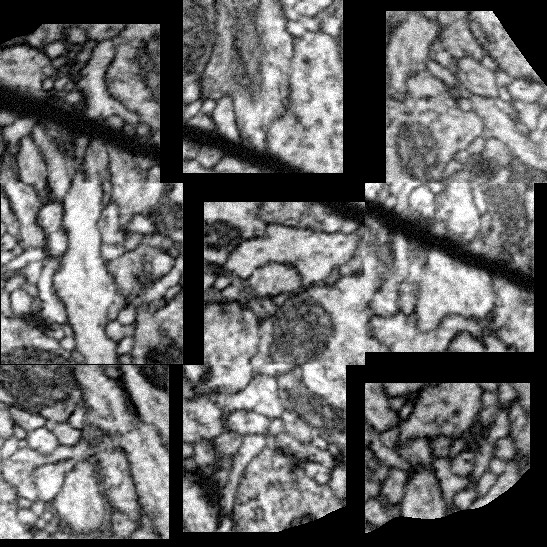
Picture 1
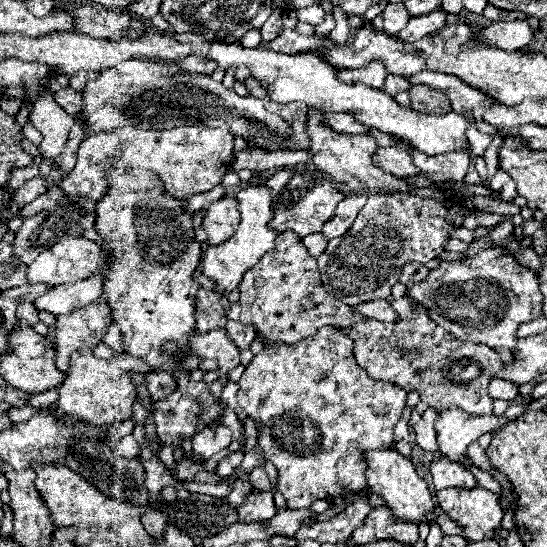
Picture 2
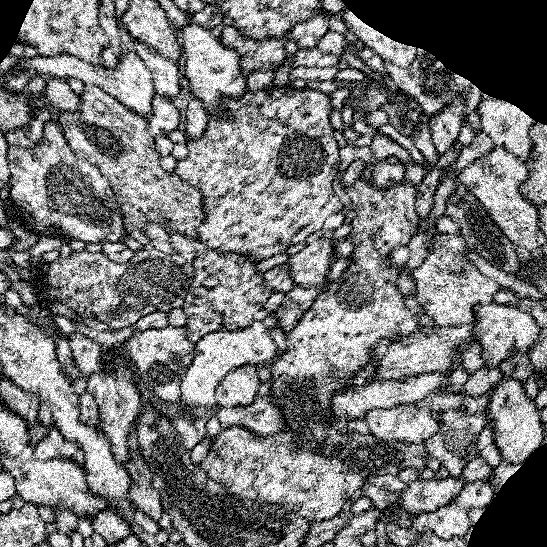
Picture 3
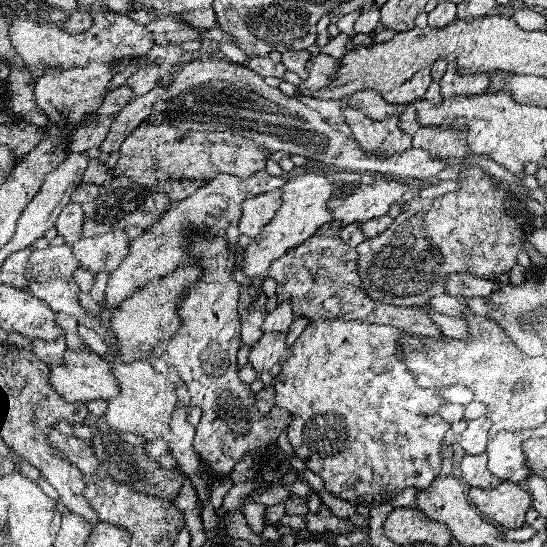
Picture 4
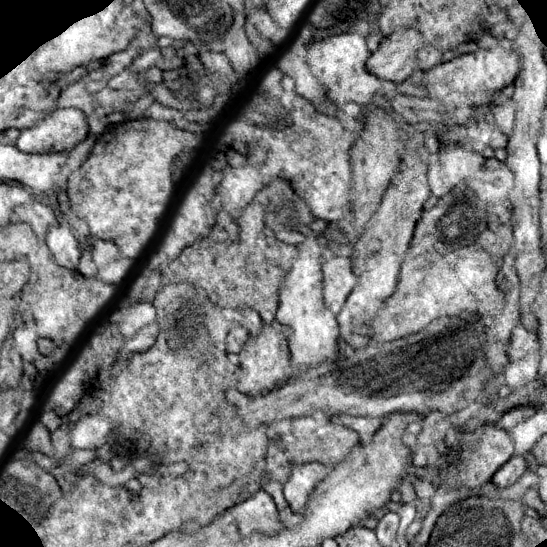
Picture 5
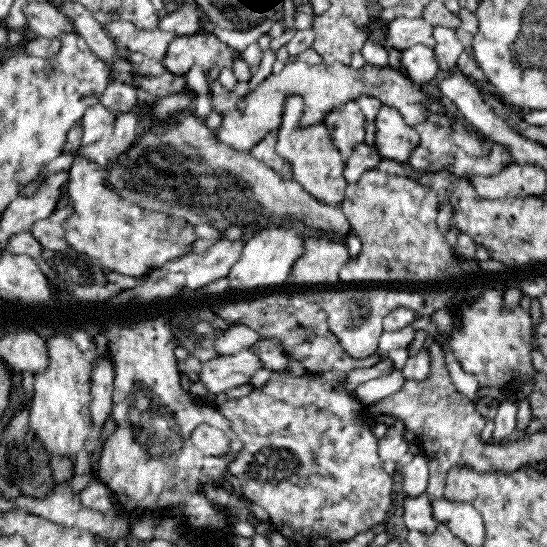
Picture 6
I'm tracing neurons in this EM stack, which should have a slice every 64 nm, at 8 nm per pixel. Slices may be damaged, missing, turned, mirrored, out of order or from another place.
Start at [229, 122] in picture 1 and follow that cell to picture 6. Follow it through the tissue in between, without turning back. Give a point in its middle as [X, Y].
[419, 368]

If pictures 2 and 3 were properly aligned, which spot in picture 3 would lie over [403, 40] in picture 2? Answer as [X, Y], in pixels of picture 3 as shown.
[8, 462]

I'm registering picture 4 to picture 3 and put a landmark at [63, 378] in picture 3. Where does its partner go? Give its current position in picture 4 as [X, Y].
[438, 133]

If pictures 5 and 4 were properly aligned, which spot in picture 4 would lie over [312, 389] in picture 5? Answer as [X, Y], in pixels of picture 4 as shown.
[350, 154]

